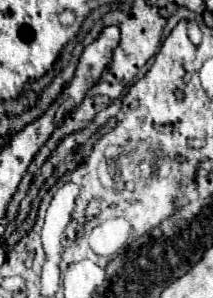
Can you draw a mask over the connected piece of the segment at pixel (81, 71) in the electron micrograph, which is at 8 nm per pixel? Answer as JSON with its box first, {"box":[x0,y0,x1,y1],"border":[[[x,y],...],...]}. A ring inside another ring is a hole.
{"box":[60,26,120,110],"border":[[[106,26],[102,28],[102,32],[98,34],[98,38],[88,44],[82,50],[82,56],[78,60],[76,72],[72,82],[62,90],[60,98],[62,98],[62,106],[66,104],[66,110],[72,110],[74,106],[80,104],[80,100],[84,98],[84,92],[98,82],[100,72],[104,70],[104,66],[110,62],[110,54],[112,48],[116,46],[116,42],[120,40],[120,30],[118,26]]]}

